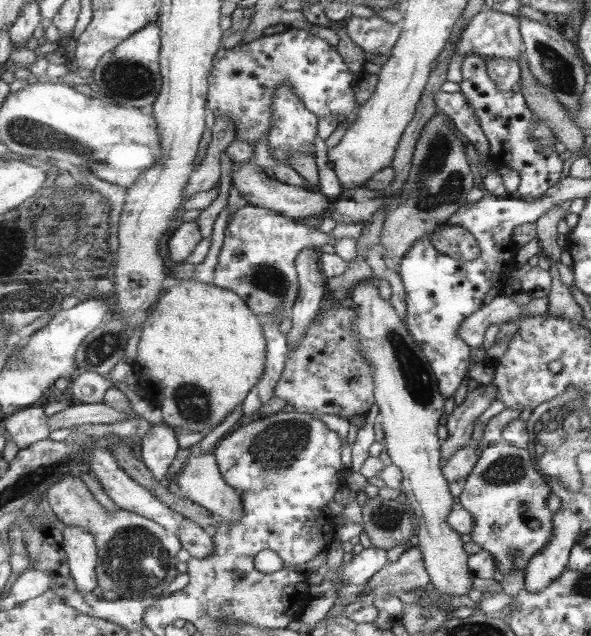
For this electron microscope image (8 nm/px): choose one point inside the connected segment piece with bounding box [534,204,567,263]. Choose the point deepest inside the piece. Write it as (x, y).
(550, 225)

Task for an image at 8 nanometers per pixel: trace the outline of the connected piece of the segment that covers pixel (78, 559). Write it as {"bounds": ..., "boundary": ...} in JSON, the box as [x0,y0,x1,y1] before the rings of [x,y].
{"bounds":[61,526,99,592],"boundary":[[[61,526],[66,561],[79,592],[93,592],[98,585],[96,566],[99,559],[94,533],[82,527]]]}

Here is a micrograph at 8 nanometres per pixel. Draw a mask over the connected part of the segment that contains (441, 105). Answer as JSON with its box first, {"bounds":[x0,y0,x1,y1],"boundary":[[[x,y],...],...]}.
{"bounds":[434,91,490,162],"boundary":[[[439,91],[434,98],[436,108],[444,111],[446,115],[453,120],[455,127],[462,132],[472,145],[479,151],[482,158],[486,162],[490,160],[490,145],[488,145],[487,136],[480,127],[480,121],[478,117],[474,115],[474,109],[467,100],[465,100],[462,92],[442,92]]]}

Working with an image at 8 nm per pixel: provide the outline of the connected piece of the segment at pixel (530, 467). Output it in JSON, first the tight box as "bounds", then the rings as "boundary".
{"bounds":[458,439,554,579],"boundary":[[[502,439],[492,443],[482,452],[479,462],[466,480],[466,486],[464,486],[462,495],[458,497],[458,501],[474,517],[474,528],[470,532],[471,540],[482,546],[482,550],[492,554],[497,561],[499,572],[496,579],[512,569],[525,571],[528,560],[548,543],[552,529],[554,529],[552,512],[547,508],[547,499],[550,494],[551,491],[546,485],[544,475],[539,472],[528,449],[513,446]]]}

